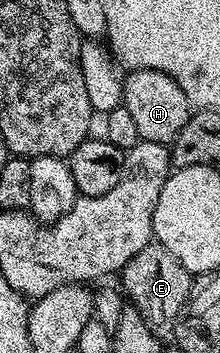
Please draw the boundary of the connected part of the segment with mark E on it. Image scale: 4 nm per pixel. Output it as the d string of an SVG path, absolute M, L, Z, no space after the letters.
M150 241L119 273L120 286L128 302L137 308L145 318L145 324L158 333L169 333L181 315L181 310L189 302L189 292L193 290L194 276L186 269L162 243Z

